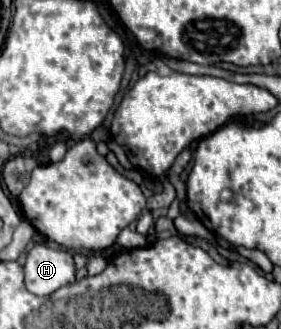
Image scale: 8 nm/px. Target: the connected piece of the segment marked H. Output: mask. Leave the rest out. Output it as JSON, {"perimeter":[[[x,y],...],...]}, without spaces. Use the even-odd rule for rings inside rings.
{"perimeter":[[[38,243],[24,263],[26,289],[38,297],[52,295],[60,287],[76,281],[74,257],[58,247]]]}

